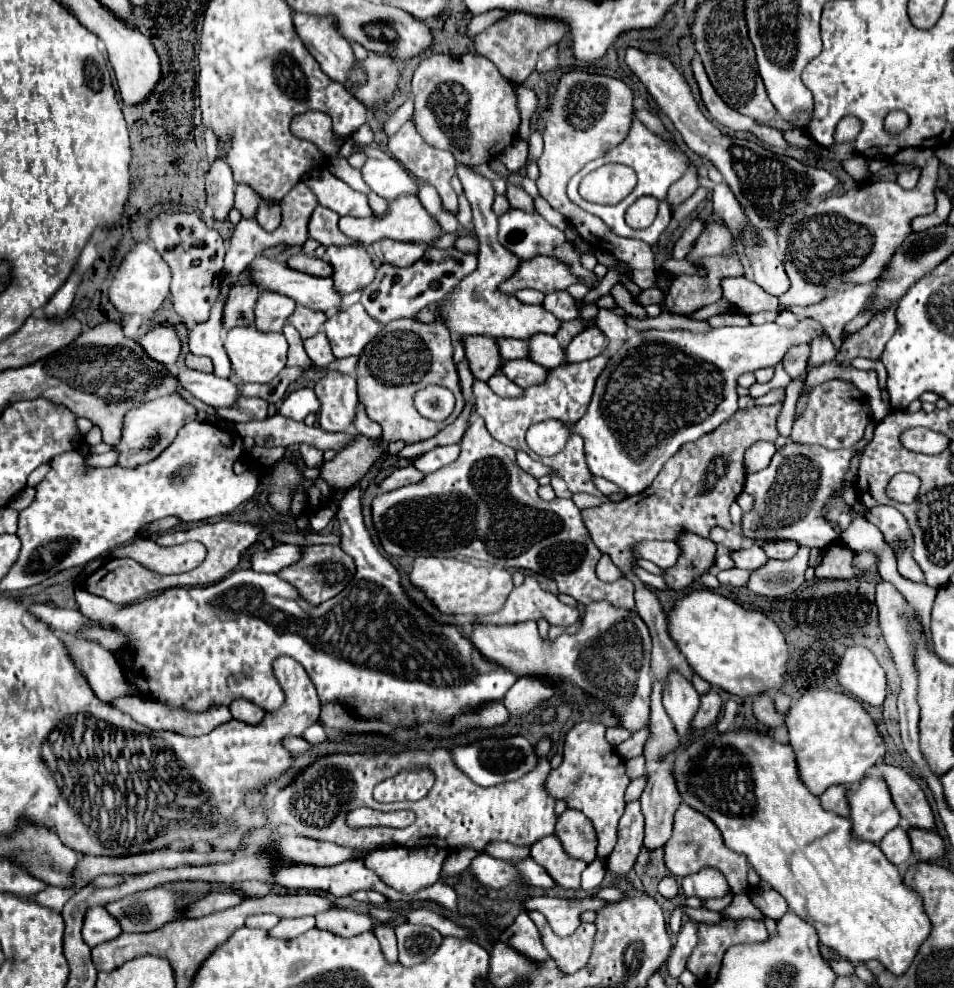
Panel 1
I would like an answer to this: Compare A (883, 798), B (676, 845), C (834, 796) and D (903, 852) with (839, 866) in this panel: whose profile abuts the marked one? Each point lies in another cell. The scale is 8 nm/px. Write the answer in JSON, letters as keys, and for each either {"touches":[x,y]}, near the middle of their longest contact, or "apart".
{"A":{"touches":[859,837]},"B":{"touches":[718,831]},"C":{"touches":[830,810]},"D":{"touches":[888,859]}}

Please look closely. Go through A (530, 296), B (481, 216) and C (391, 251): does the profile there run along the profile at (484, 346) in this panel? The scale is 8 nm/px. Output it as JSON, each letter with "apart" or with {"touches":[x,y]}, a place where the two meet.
{"A":"apart","B":{"touches":[479,335]},"C":"apart"}

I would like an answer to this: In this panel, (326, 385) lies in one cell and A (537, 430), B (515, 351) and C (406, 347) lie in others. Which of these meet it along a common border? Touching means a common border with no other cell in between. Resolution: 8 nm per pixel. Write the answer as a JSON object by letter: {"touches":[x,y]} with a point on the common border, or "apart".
{"A":"apart","B":"apart","C":{"touches":[357,387]}}

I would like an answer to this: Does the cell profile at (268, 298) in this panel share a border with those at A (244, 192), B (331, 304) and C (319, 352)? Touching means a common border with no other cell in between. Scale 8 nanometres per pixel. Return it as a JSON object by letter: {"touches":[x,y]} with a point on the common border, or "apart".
{"A":"apart","B":{"touches":[281,293]},"C":"apart"}

